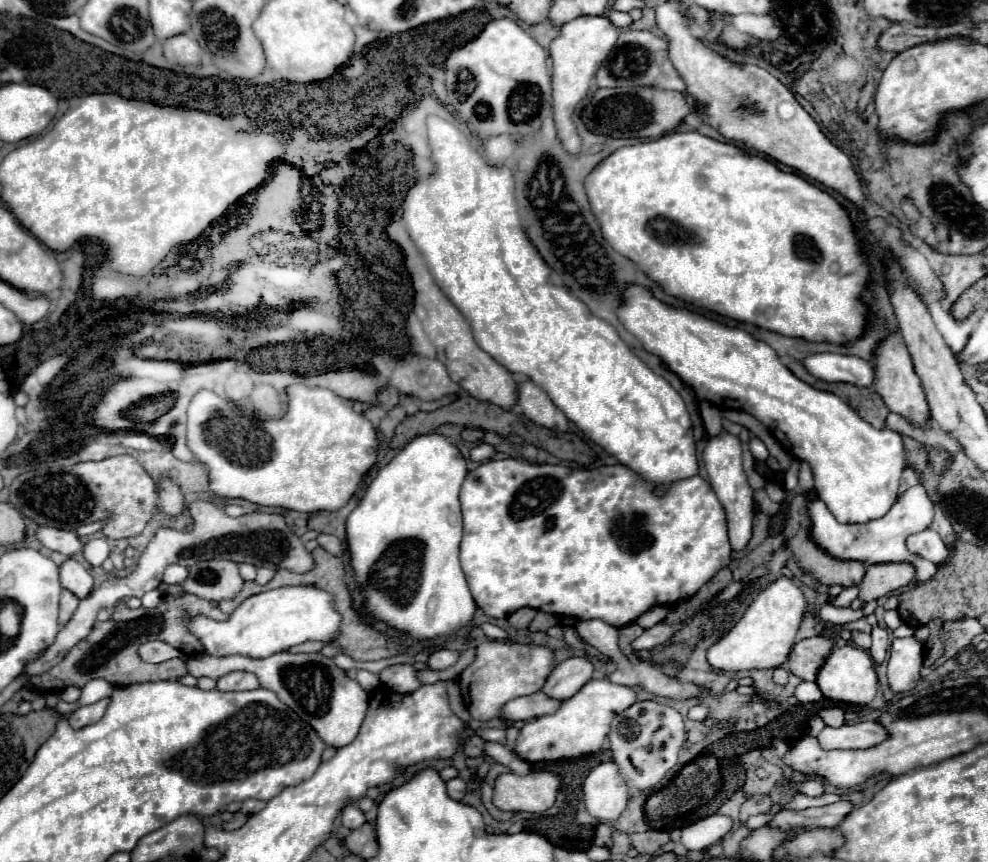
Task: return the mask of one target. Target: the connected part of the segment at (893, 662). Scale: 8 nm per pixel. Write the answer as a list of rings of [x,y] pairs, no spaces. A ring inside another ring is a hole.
[[[895,638],[889,654],[889,686],[895,694],[909,692],[919,682],[919,670],[923,664],[923,646],[911,638]]]

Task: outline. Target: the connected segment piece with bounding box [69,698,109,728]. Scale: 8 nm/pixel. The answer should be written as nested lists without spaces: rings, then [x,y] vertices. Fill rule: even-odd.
[[[103,698],[95,704],[91,704],[91,706],[81,706],[69,716],[69,724],[73,728],[83,728],[83,726],[89,726],[89,724],[95,724],[97,720],[101,720],[107,706],[109,706],[109,698]]]

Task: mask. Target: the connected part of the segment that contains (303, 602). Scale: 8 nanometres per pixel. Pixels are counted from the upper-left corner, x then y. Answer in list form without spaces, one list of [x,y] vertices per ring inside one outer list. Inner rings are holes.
[[[285,586],[247,598],[225,622],[195,616],[189,620],[189,630],[203,642],[205,652],[211,656],[243,654],[265,658],[305,640],[329,642],[339,634],[339,622],[341,616],[333,610],[333,598],[329,592],[315,586]]]

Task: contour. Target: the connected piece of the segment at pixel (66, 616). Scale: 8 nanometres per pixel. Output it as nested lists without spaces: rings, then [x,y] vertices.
[[[69,590],[61,592],[61,610],[59,610],[59,624],[61,626],[65,626],[71,620],[77,604],[79,604],[79,598],[75,594],[71,594]]]

